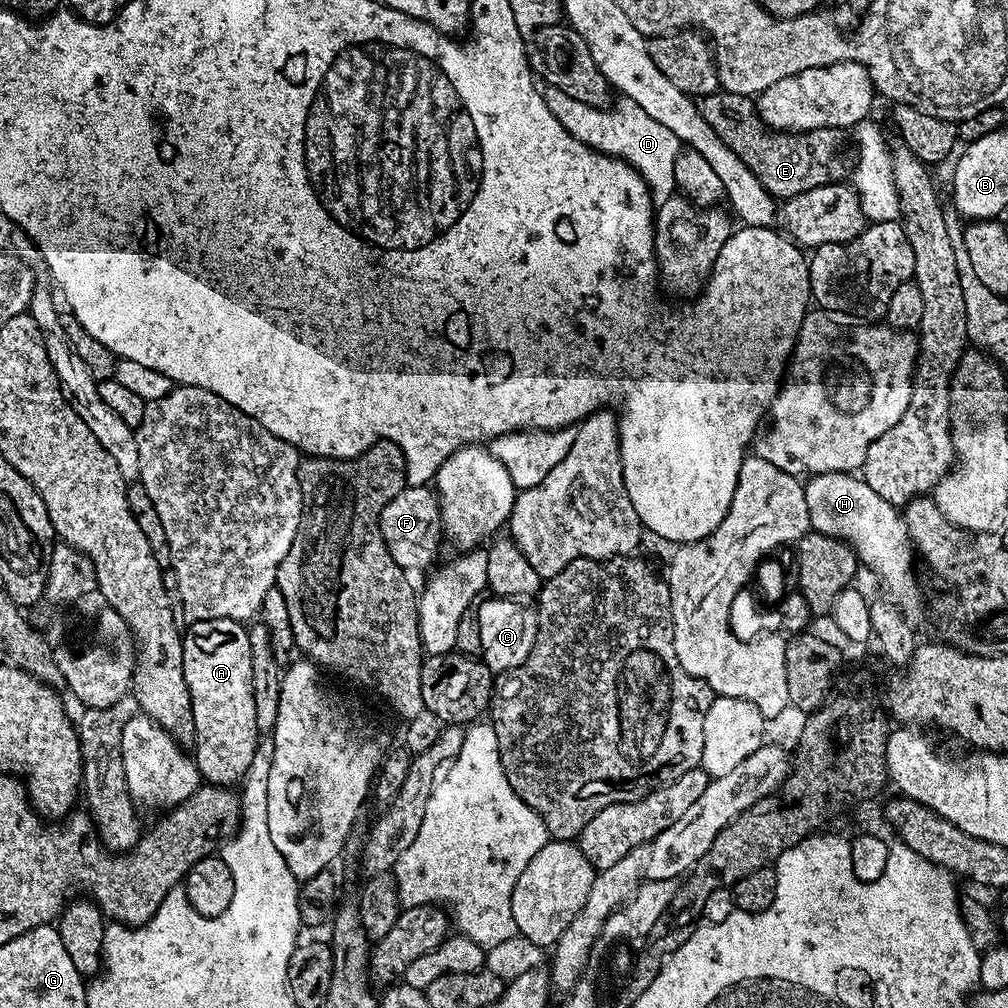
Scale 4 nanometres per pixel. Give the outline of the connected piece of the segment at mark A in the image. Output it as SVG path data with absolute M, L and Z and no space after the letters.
M230 618L194 620L187 627L188 632L186 628L183 633L182 662L194 710L196 768L209 784L236 786L236 783L251 770L252 763L256 760L256 747L262 743L258 722L254 722L254 682L248 628L241 621Z

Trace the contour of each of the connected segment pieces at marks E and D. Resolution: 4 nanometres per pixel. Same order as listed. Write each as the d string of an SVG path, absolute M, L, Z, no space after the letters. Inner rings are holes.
M720 90L710 96L699 97L698 107L702 118L717 132L718 138L732 148L754 172L762 186L775 196L777 201L785 202L792 196L803 194L823 184L844 182L850 176L848 152L844 149L845 133L839 128L814 129L799 134L768 134L763 136L756 129L758 116L754 104L747 96L730 94Z
M545 85L541 89L541 98L549 112L553 114L554 120L559 122L569 136L593 151L613 156L631 165L647 182L653 203L659 205L675 193L677 185L674 166L678 154L681 153L682 143L669 128L637 108L606 110L605 107L571 98L557 87Z

